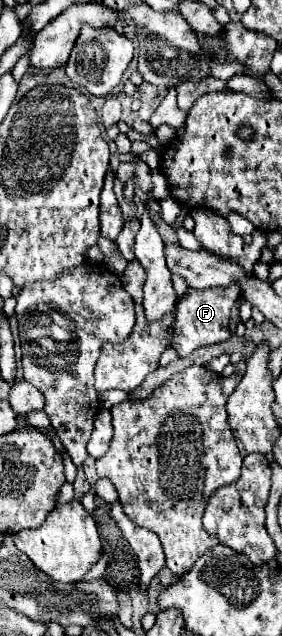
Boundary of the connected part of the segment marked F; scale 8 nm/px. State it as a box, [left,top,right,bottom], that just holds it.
[172,282,240,356]

